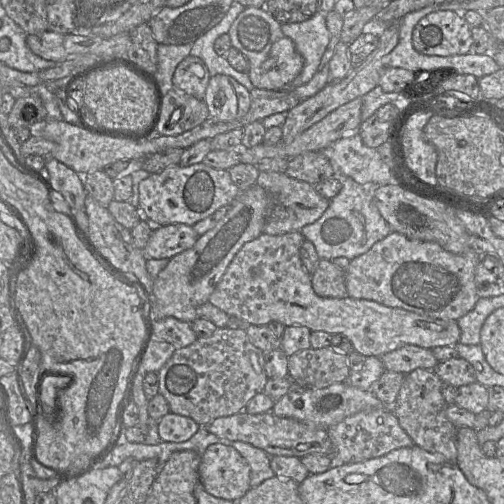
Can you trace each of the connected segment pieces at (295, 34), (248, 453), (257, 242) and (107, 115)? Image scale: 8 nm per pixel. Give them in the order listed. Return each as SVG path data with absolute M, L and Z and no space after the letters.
M317 11L311 18L300 23L281 24L281 30L290 38L298 53L303 57L304 65L300 74L286 87L280 90L293 90L308 83L316 73L322 56L330 42L330 33L326 26L325 15Z
M220 439L218 443L233 447L247 461L250 466L250 488L275 476L270 467L270 456L265 451L241 441Z
M293 231L280 235L262 233L247 242L228 265L208 301L244 325L267 325L271 321L279 321L285 326L305 326L311 331L344 335L354 350L365 357L381 357L406 344L433 349L455 346L459 342L457 320L422 316L349 296L318 296L312 288L311 274L304 269L300 258L303 240L300 231Z
M125 66L98 70L69 87L69 95L79 108L85 107L97 125L131 133L143 133L150 126L157 104L152 86Z

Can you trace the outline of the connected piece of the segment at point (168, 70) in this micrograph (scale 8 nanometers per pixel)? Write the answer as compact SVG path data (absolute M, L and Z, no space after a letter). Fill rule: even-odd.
M193 43L184 45L158 44L157 70L154 76L165 88L173 87L173 75L178 64L190 55Z

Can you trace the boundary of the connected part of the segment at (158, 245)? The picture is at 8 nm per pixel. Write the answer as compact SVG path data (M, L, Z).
M177 223L154 229L143 249L147 259L171 259L194 246L199 235L192 226Z

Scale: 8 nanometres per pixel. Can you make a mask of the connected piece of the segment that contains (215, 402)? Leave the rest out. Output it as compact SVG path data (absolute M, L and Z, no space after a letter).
M244 326L218 328L209 337L198 337L191 345L175 350L158 371L159 393L165 397L170 412L192 418L199 426L219 417L231 416L244 410L256 394L263 392L267 382L264 352L254 346Z

